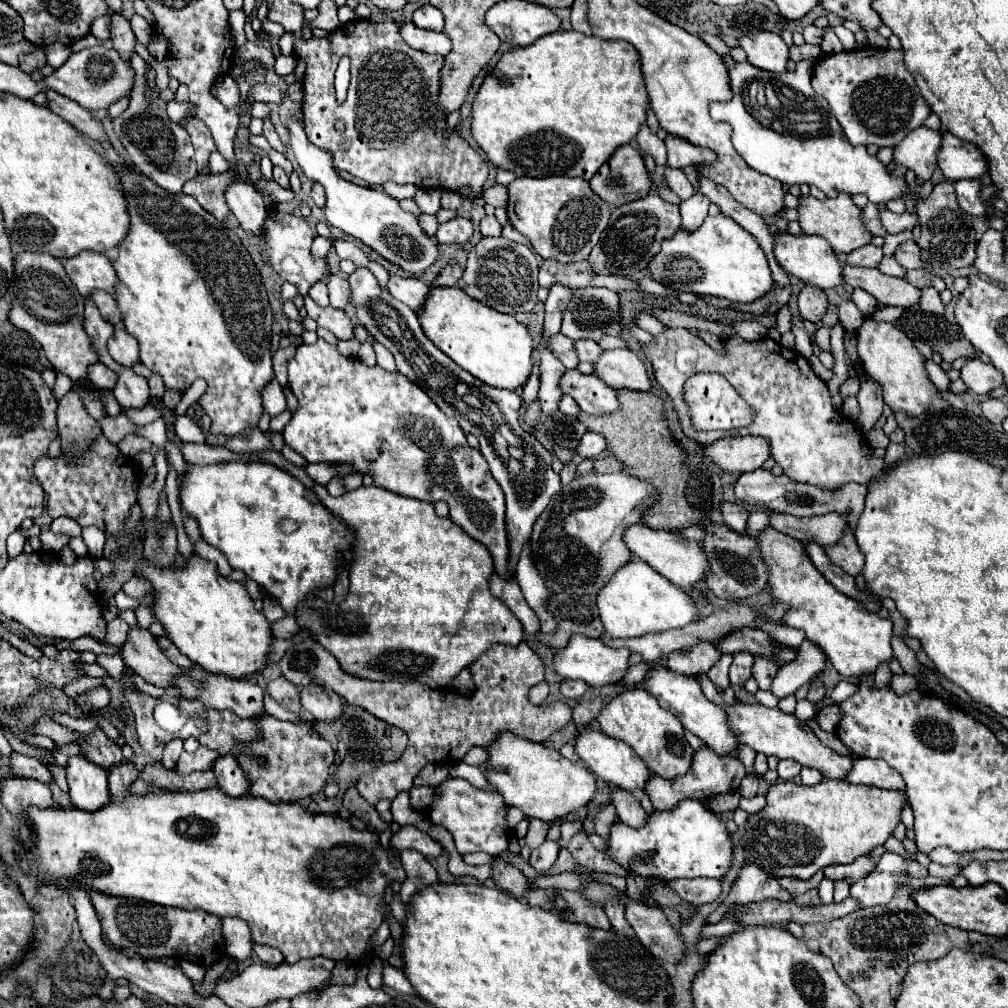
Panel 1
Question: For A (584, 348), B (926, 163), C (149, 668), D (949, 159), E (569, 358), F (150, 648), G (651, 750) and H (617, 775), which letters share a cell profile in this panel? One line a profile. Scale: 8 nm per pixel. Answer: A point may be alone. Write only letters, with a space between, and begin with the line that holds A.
A
B
C F
D
E
G
H

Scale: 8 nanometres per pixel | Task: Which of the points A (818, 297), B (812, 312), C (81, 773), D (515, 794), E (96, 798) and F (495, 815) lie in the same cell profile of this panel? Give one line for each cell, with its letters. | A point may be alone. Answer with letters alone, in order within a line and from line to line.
A B
C E
D
F

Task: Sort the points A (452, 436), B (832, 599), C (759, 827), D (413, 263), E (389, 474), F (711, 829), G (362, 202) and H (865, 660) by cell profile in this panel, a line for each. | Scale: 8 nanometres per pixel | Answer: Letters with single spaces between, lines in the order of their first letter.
A E
B H
C
D G
F

